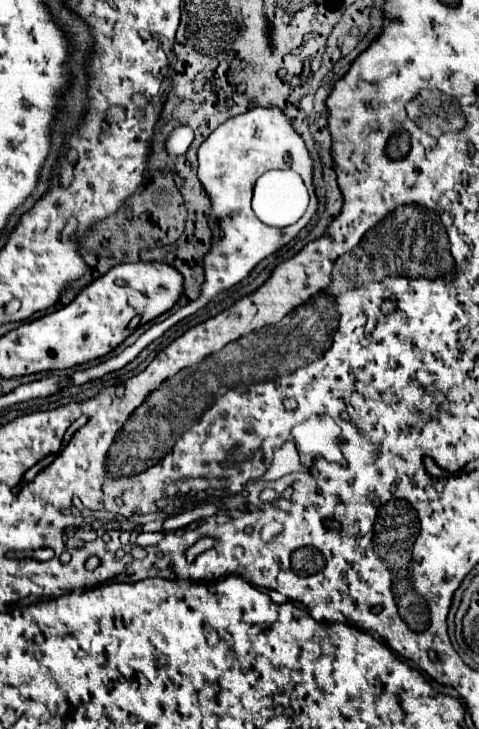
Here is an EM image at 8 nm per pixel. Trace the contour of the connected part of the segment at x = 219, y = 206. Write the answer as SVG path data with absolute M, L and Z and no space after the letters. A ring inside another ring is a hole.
M252 108L240 116L230 118L228 122L220 124L198 148L198 180L204 186L208 198L210 198L210 220L218 220L220 230L222 230L222 238L218 242L218 246L212 246L212 250L204 256L204 286L200 288L200 298L188 302L186 306L182 306L178 312L174 312L172 316L168 316L164 322L158 322L154 326L150 326L132 346L128 346L124 352L120 352L118 356L100 362L88 370L76 371L72 376L72 382L76 386L86 384L90 380L98 380L104 374L116 372L120 368L124 368L128 362L132 362L150 342L154 342L156 338L160 338L170 326L174 326L176 322L180 322L182 318L194 314L196 310L204 308L218 292L232 288L234 284L238 284L240 280L244 280L252 268L262 262L266 256L274 254L278 248L282 248L284 244L288 244L312 218L312 214L316 212L318 200L314 194L314 186L312 186L312 160L310 154L306 150L304 140L294 132L290 120L278 110L278 108ZM274 168L290 168L296 174L302 176L302 180L306 182L306 188L310 192L310 204L306 214L292 226L286 228L272 228L262 224L256 214L250 208L250 200L252 200L252 190L256 180Z

